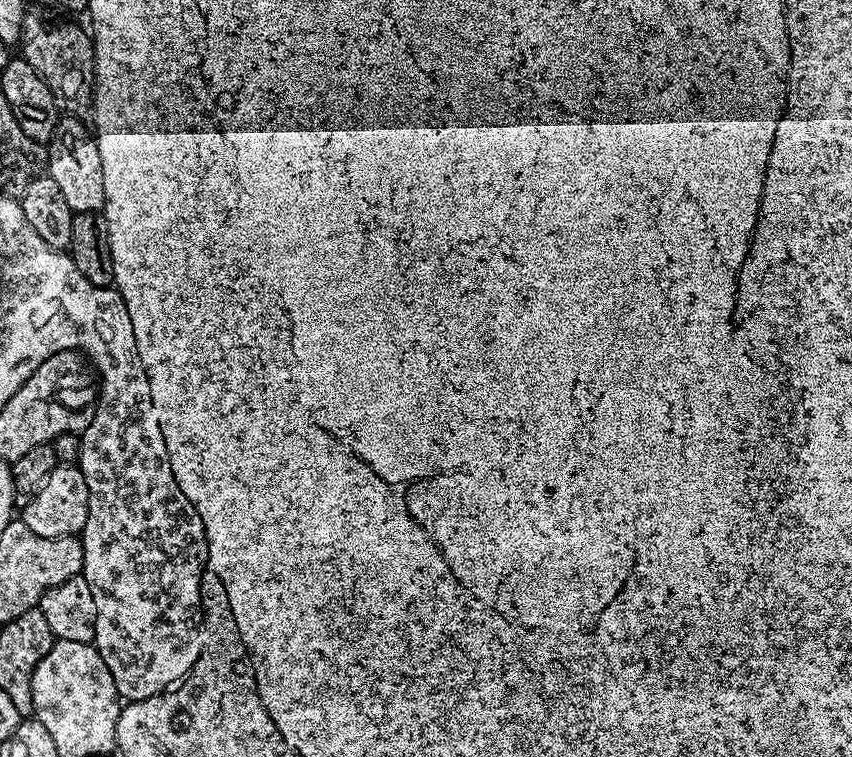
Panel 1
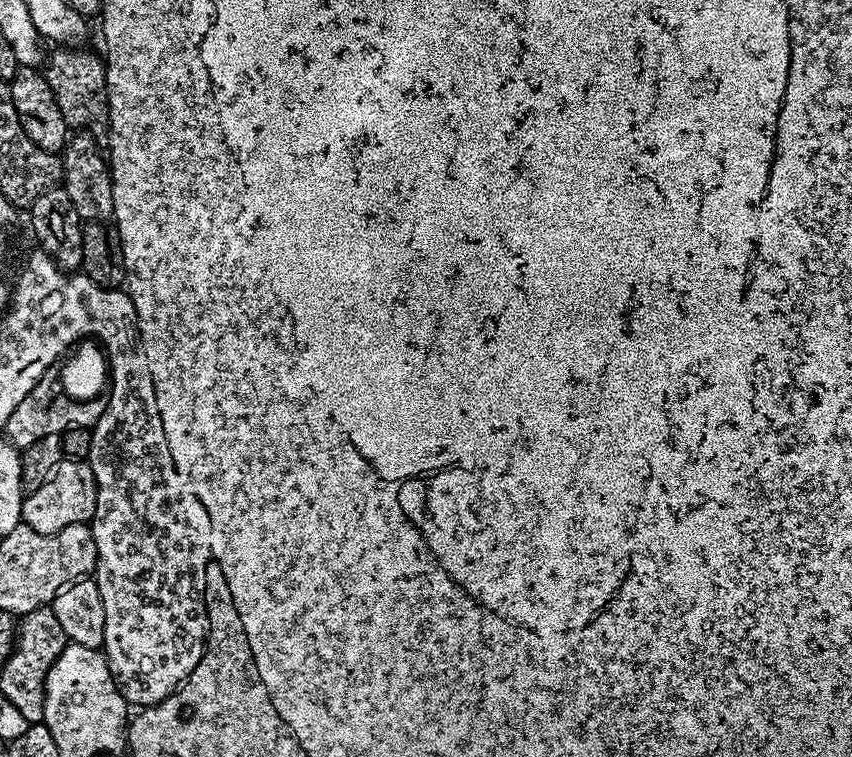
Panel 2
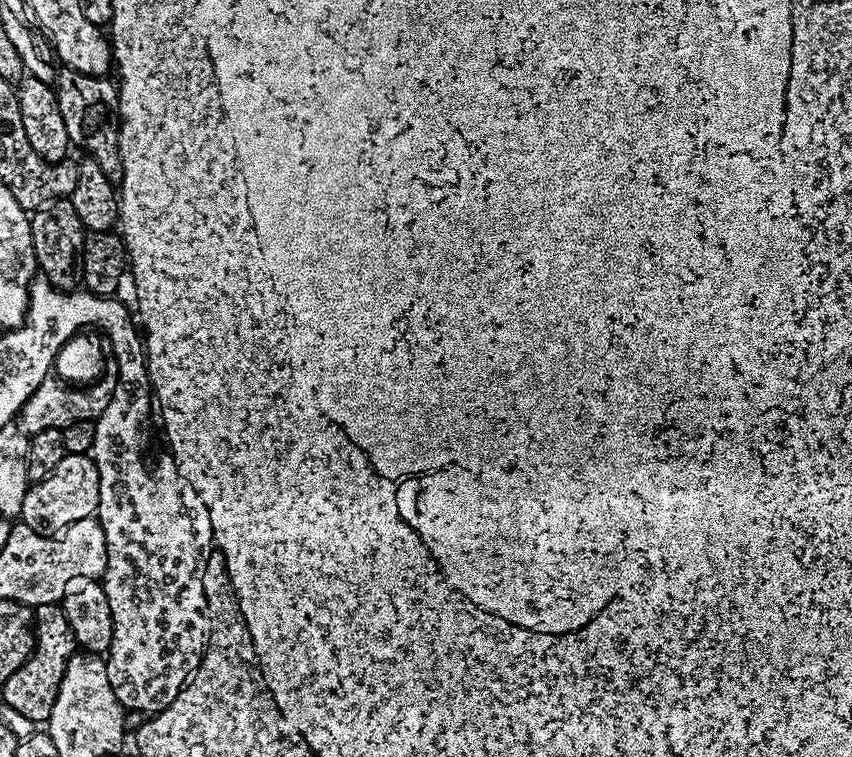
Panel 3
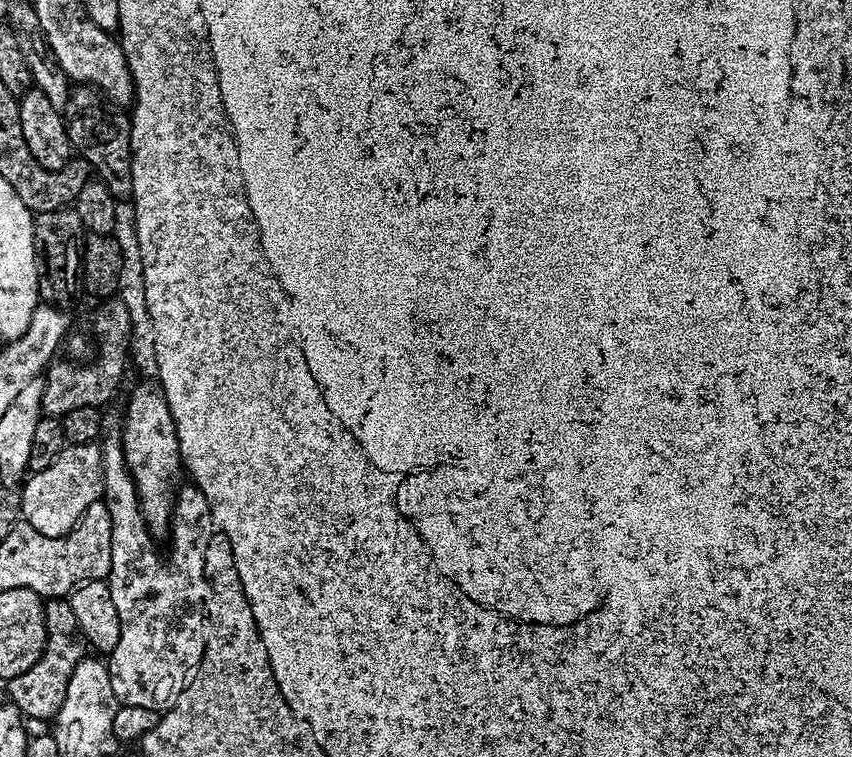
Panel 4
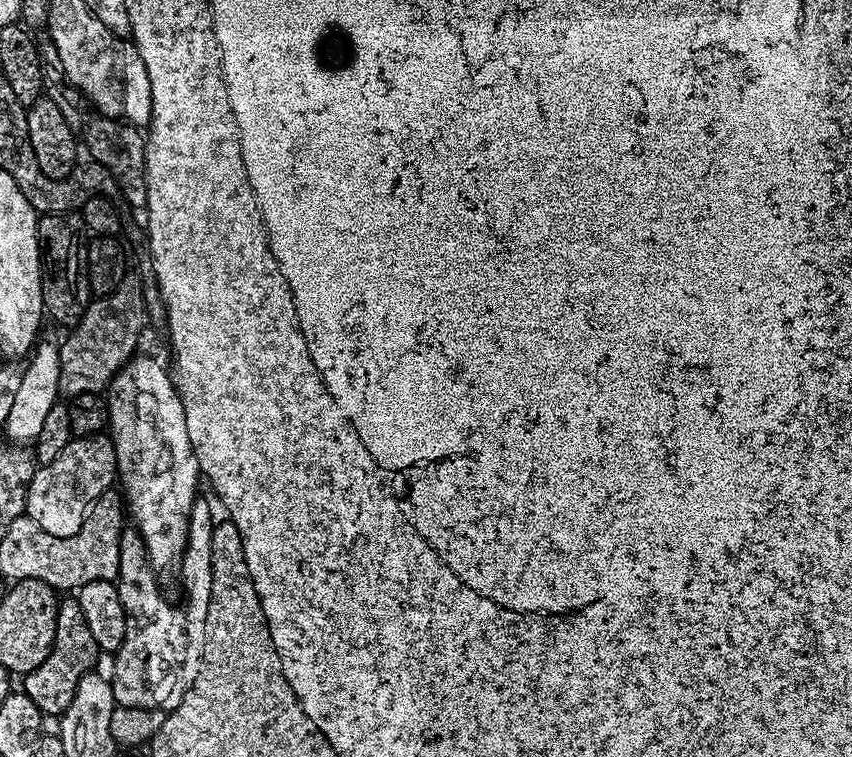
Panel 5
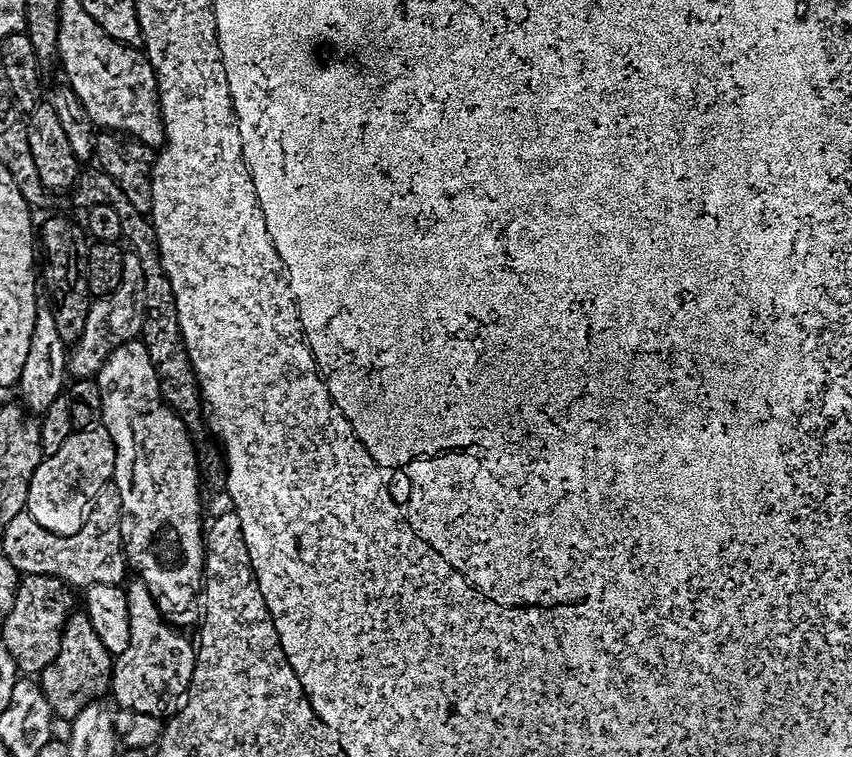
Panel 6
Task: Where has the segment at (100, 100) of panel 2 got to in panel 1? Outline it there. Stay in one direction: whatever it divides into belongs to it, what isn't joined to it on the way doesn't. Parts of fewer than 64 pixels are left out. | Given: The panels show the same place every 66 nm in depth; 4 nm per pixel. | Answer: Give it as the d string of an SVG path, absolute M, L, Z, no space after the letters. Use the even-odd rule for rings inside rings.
M29 11L24 18L22 47L23 59L40 73L56 95L57 101L77 104L84 108L93 103L96 83L96 50L94 40L80 28L72 24L51 24L38 13Z

